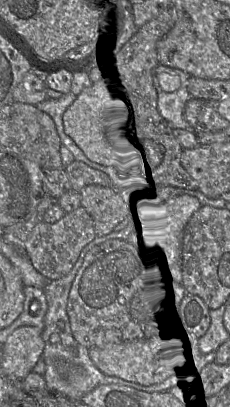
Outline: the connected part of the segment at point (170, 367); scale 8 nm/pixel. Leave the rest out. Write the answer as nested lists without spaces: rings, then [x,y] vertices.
[[[176,335],[88,349],[93,364],[105,375],[141,386],[159,385],[173,378],[189,361],[191,346]]]

